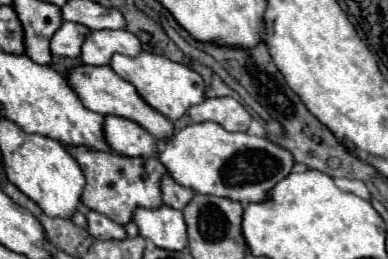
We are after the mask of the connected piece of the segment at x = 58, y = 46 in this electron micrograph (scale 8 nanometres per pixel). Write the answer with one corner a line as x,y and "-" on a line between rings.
63,21
61,27
51,37
51,45
49,45
51,53
61,57
79,57
81,41
85,39
85,33
89,33
85,25

